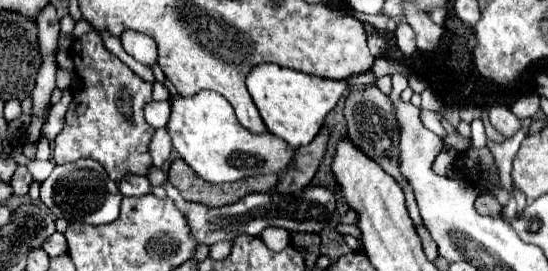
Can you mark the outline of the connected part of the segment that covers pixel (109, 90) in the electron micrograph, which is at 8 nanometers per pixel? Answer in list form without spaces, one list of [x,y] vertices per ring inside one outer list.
[[[91,30],[77,38],[71,46],[75,74],[83,80],[83,88],[73,90],[73,104],[65,114],[65,126],[53,142],[53,158],[57,164],[75,162],[79,158],[97,160],[111,180],[121,182],[127,174],[147,176],[153,166],[149,142],[155,128],[143,118],[143,108],[151,102],[151,84],[143,82],[125,62],[101,46],[99,32]]]

